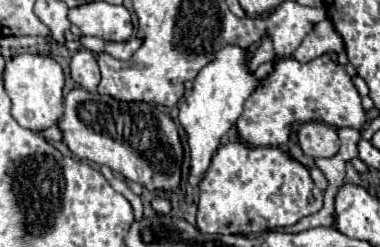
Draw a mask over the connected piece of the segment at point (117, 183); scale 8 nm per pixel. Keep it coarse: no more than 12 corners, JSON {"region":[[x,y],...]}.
{"region":[[108,167],[101,172],[112,188],[132,204],[136,220],[142,218],[140,196],[128,188],[120,174]]}

